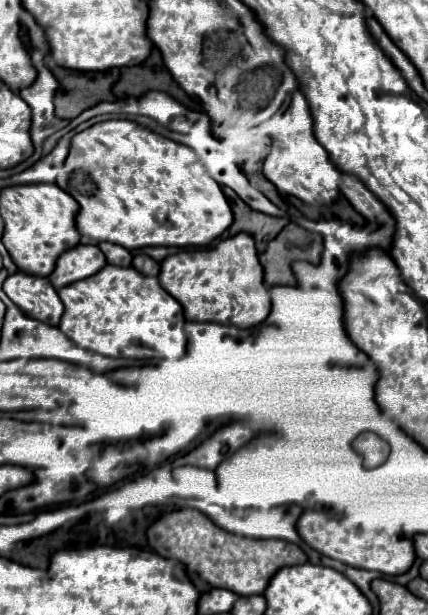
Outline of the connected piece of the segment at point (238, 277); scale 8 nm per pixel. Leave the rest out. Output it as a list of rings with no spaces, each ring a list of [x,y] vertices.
[[[237,234],[221,240],[213,248],[183,250],[167,256],[161,262],[159,284],[173,296],[185,310],[191,322],[219,322],[237,328],[253,328],[261,324],[271,310],[269,292],[263,284],[263,268],[251,234]]]

